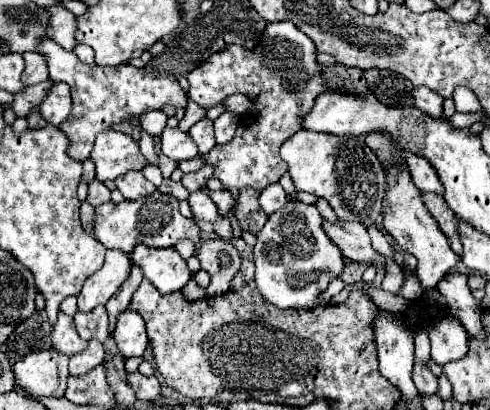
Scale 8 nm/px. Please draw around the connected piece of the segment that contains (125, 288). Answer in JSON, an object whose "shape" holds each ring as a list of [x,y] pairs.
{"shape":[[[134,265],[134,267],[132,267],[132,271],[130,271],[130,277],[126,279],[126,283],[124,283],[124,285],[116,291],[116,295],[112,295],[112,299],[106,303],[108,317],[110,317],[110,331],[114,331],[114,325],[116,325],[118,315],[120,315],[122,311],[126,311],[126,309],[128,309],[130,299],[132,299],[134,291],[138,289],[140,281],[142,281],[142,271],[140,271],[140,267],[136,267],[136,265]]]}

